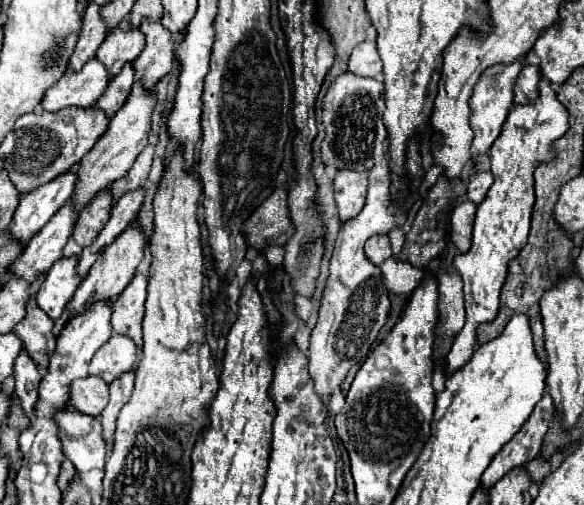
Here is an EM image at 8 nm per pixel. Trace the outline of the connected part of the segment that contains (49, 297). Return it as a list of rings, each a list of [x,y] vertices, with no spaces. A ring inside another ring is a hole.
[[[65,257],[59,259],[49,273],[45,275],[45,281],[39,289],[39,293],[35,295],[39,307],[55,321],[63,315],[67,301],[71,299],[71,295],[75,293],[75,289],[81,283],[81,277],[77,273],[77,263],[79,257]]]

